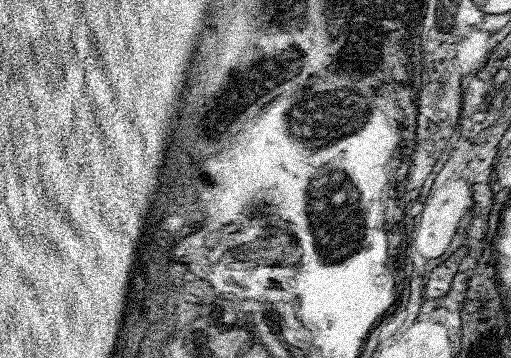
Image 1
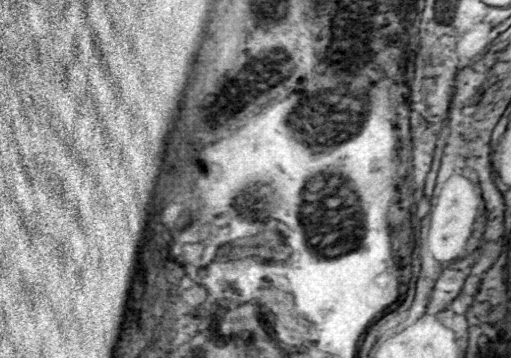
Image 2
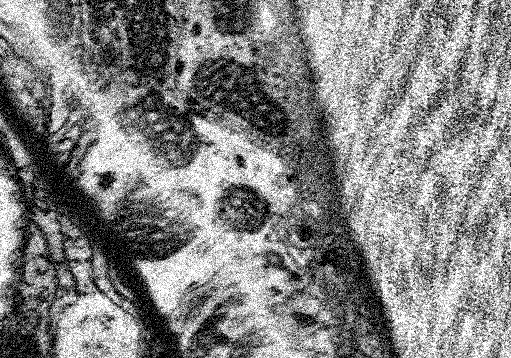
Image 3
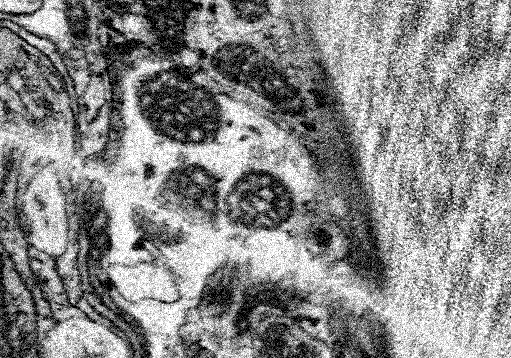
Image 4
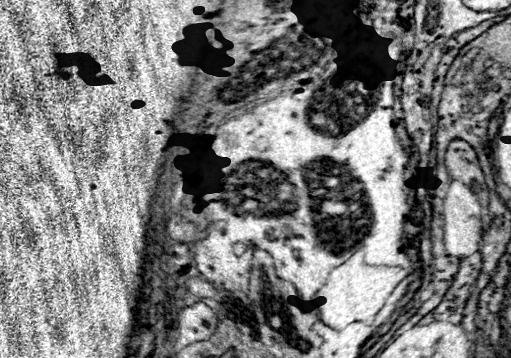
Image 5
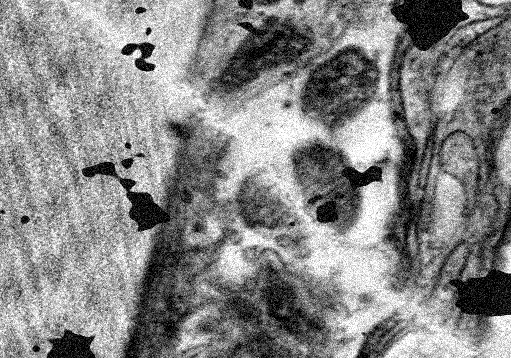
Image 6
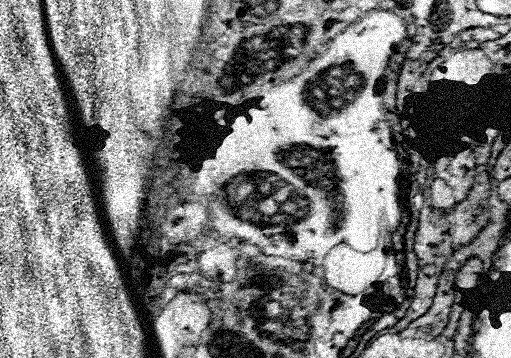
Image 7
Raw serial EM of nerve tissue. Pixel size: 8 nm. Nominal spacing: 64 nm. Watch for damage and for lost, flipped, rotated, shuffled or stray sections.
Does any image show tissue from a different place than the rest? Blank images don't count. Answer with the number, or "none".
none

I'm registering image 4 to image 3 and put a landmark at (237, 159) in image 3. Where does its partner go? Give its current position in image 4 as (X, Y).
(262, 148)

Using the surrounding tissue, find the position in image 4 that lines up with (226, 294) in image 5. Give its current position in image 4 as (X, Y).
(277, 282)

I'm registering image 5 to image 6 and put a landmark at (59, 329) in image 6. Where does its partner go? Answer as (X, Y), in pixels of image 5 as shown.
(60, 324)

